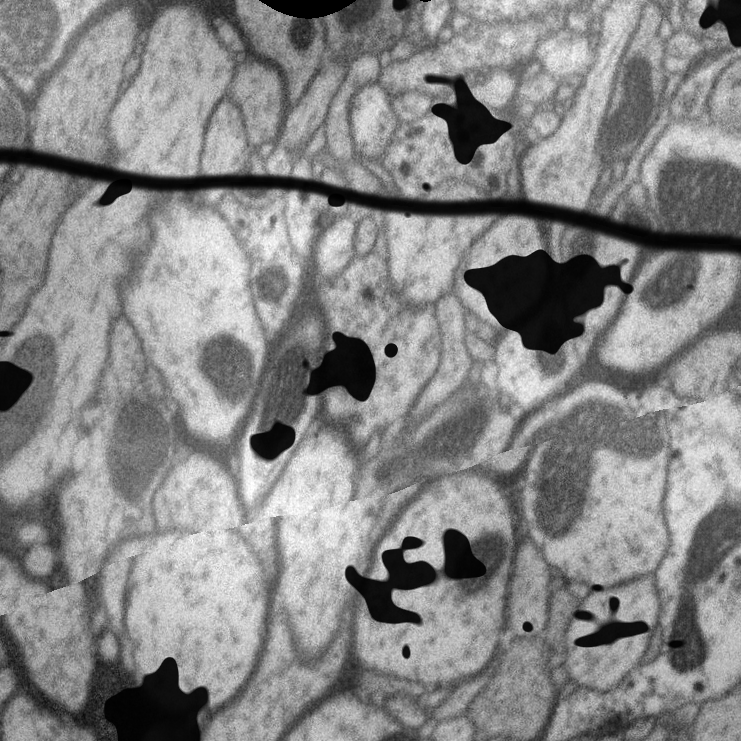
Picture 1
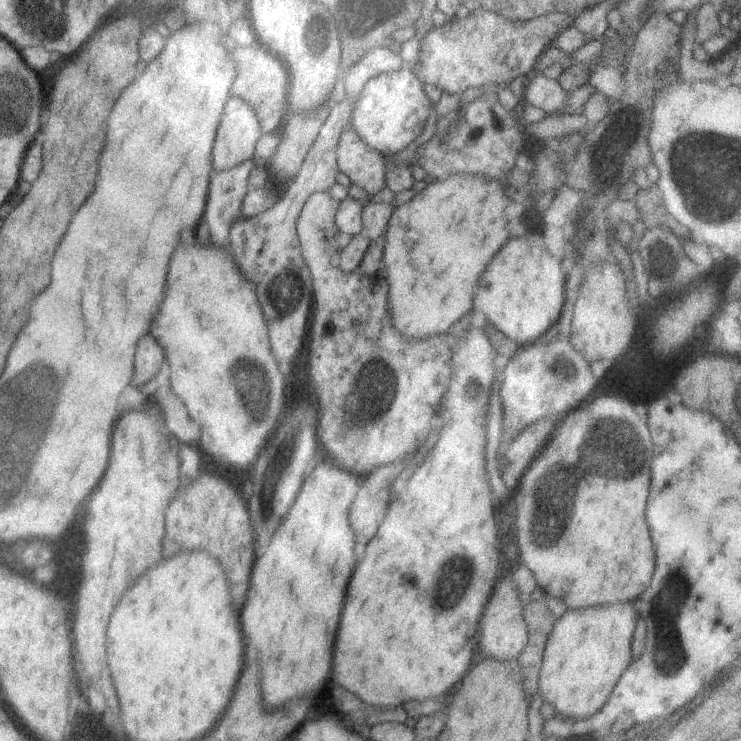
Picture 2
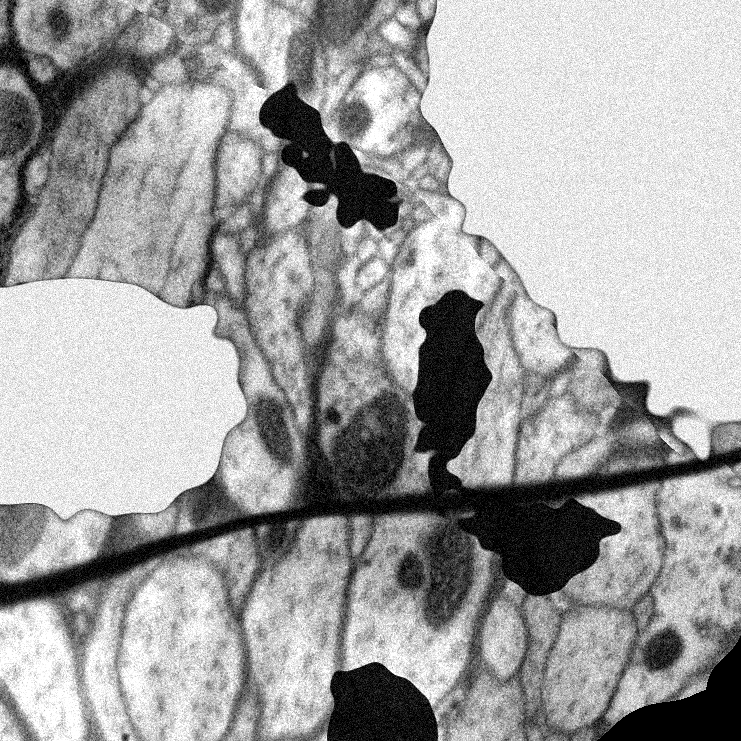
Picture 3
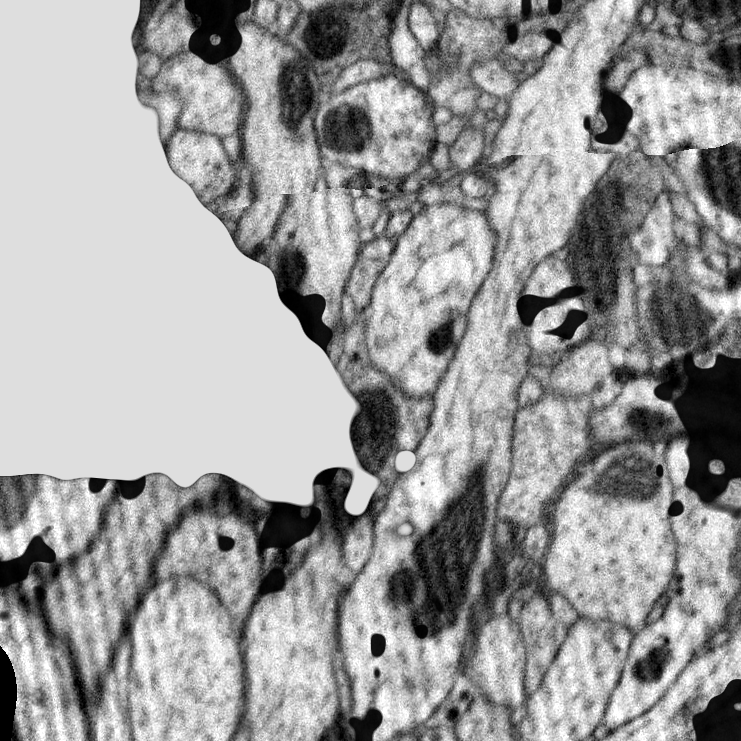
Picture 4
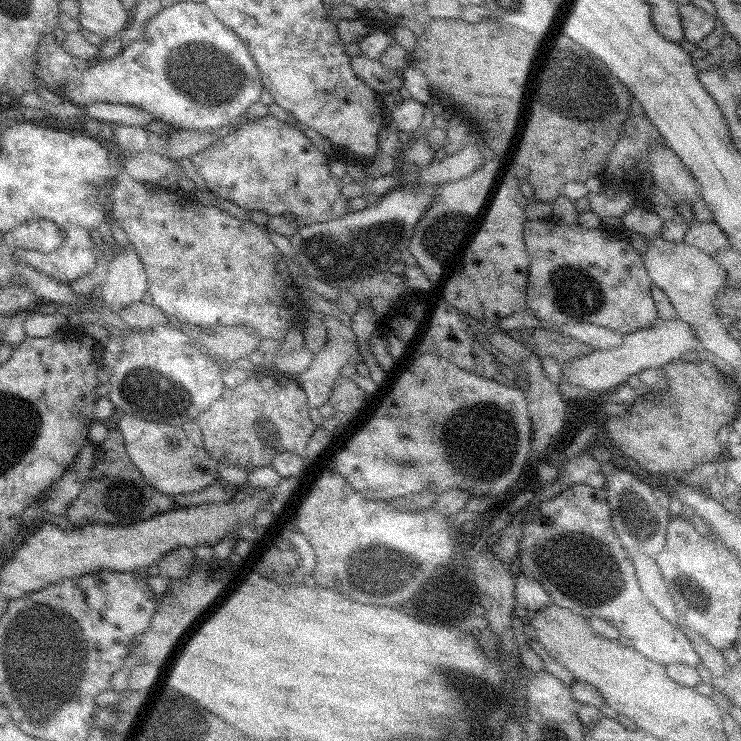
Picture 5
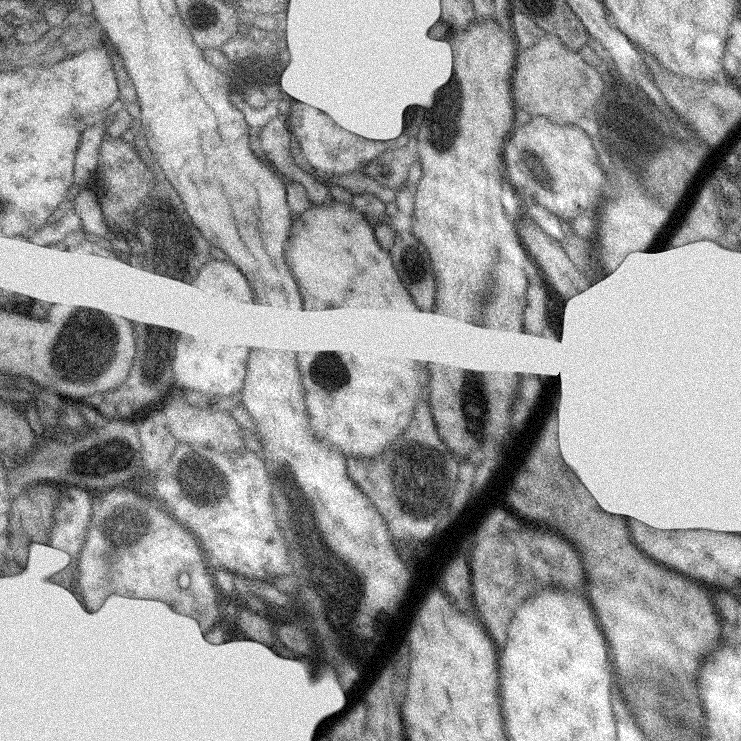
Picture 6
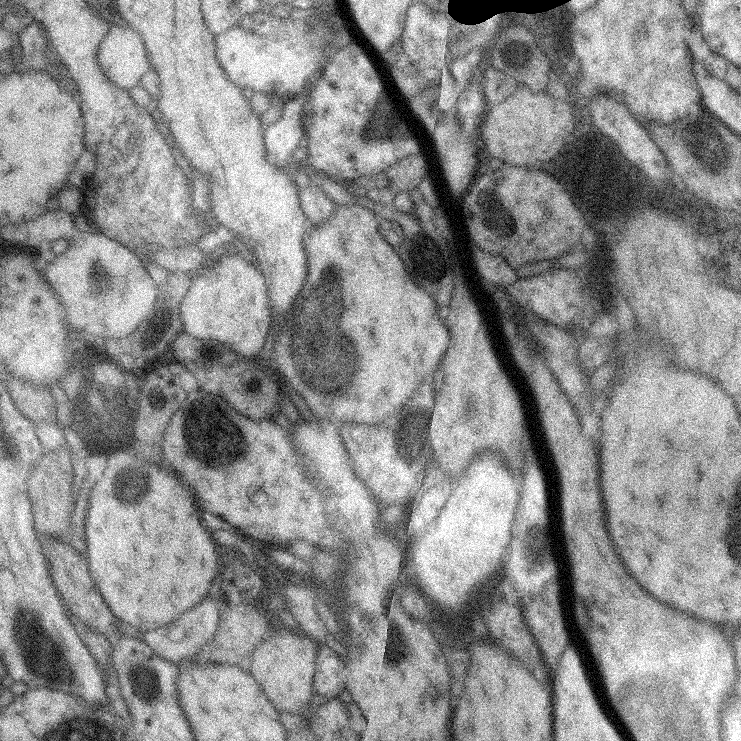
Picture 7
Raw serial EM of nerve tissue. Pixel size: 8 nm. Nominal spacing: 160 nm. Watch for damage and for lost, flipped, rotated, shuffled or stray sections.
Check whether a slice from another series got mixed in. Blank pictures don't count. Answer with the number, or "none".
5

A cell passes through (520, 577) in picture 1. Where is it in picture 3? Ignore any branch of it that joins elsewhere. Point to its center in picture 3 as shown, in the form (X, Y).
(503, 639)

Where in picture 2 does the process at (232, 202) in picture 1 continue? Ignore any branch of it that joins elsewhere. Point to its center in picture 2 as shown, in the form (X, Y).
(267, 248)

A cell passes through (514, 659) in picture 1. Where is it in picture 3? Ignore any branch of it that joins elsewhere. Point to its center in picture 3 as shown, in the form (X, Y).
(490, 737)

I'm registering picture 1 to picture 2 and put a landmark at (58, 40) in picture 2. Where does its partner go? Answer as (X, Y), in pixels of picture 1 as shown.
(40, 63)

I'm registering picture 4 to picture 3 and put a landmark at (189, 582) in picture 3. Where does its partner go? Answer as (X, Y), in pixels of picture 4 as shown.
(198, 591)

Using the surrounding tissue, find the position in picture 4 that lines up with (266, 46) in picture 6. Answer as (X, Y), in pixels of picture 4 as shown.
(465, 63)

